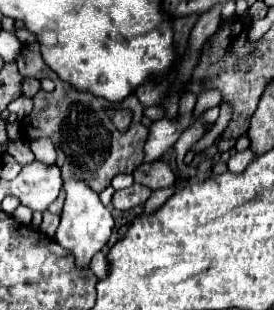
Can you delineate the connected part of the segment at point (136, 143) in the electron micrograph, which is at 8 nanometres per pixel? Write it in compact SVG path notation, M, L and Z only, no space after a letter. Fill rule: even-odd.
M57 88L55 96L47 96L35 106L35 120L29 122L29 130L35 134L33 138L51 138L57 148L57 166L63 172L63 180L83 178L95 192L105 190L115 174L131 174L139 164L143 164L145 140L149 130L141 124L143 106L139 104L133 93L119 103L107 102L103 98L95 98L89 92L75 92L67 88ZM129 109L133 120L127 132L119 132L115 124L109 120L107 110Z

